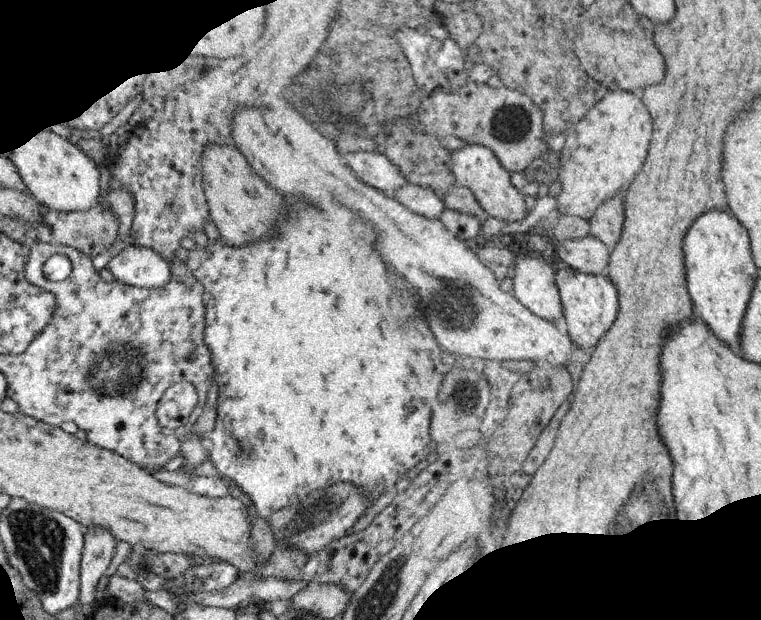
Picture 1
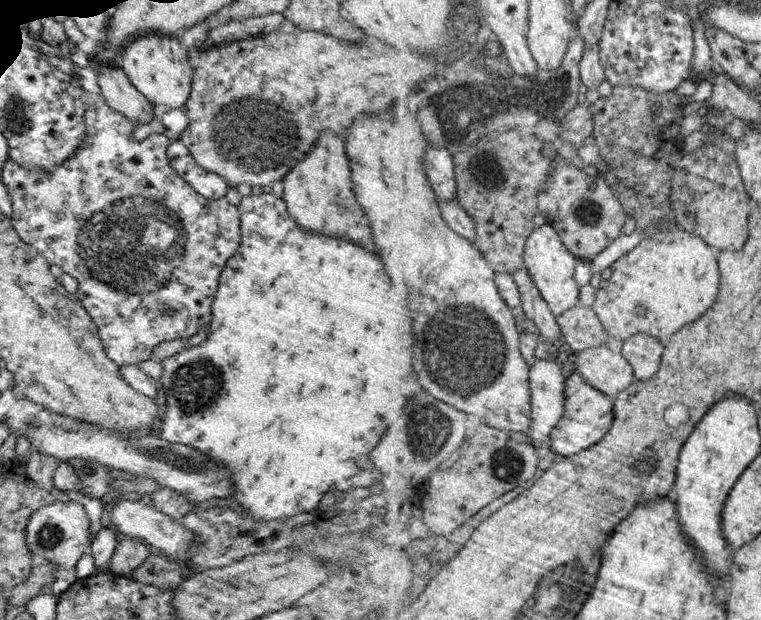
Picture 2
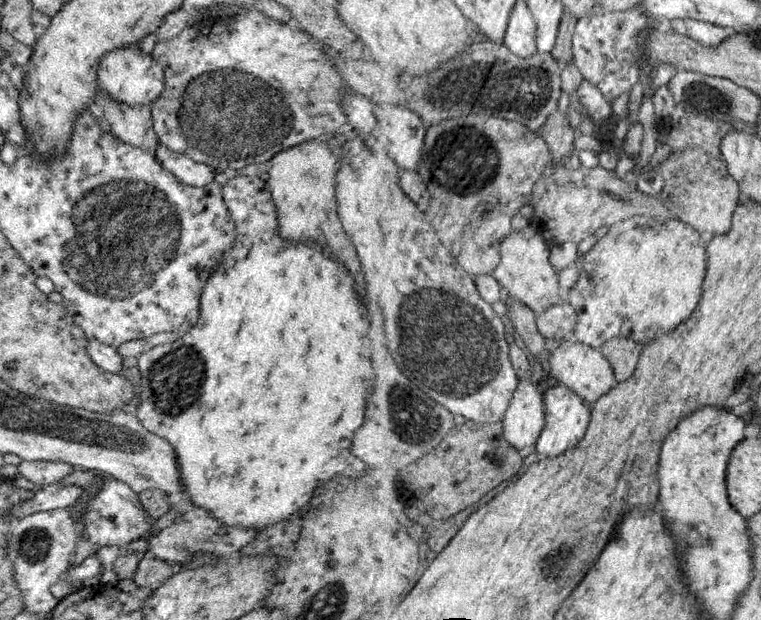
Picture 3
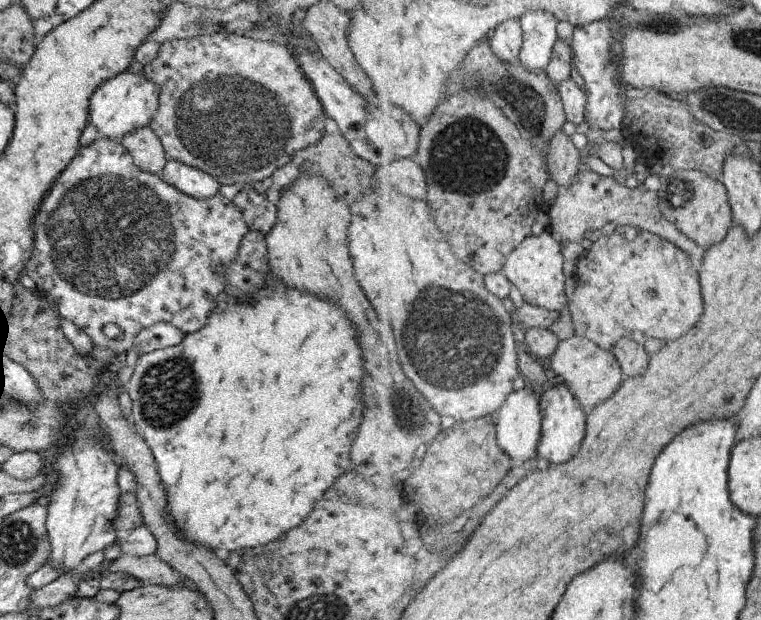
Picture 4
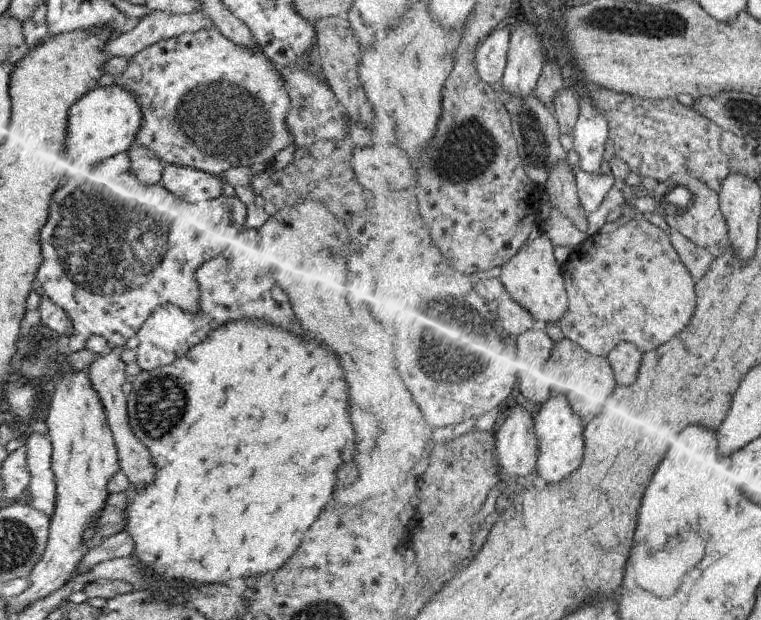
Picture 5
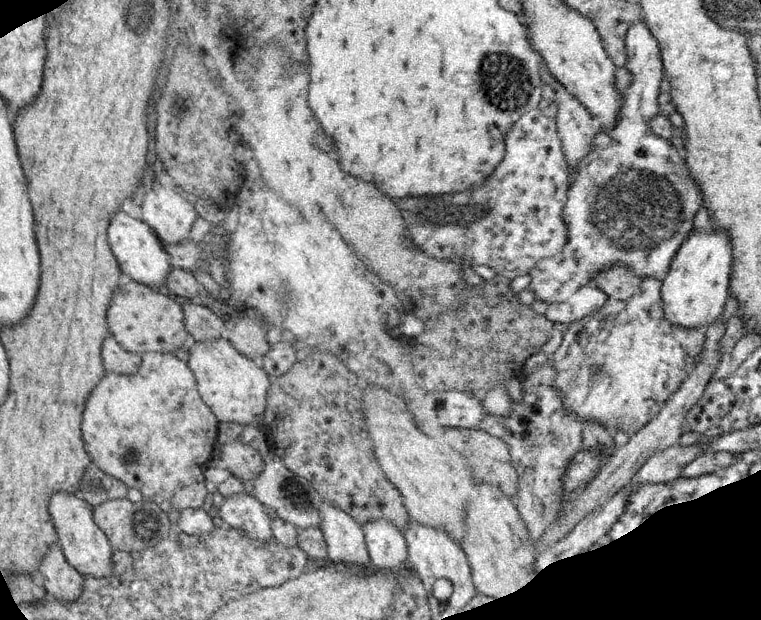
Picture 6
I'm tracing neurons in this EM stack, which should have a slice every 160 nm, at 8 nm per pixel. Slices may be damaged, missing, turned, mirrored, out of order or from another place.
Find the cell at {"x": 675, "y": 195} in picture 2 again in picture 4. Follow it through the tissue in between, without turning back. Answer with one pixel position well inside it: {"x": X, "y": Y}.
{"x": 700, "y": 206}

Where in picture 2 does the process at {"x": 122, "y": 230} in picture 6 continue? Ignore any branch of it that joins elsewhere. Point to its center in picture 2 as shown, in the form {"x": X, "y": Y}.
{"x": 590, "y": 415}

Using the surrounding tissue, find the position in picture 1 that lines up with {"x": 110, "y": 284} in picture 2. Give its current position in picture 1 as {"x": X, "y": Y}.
{"x": 112, "y": 414}

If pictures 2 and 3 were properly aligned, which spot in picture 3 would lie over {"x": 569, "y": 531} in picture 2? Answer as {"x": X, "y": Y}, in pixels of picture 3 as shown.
{"x": 562, "y": 515}

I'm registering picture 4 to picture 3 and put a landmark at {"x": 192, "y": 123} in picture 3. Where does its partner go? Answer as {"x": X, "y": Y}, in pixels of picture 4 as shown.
{"x": 195, "y": 131}

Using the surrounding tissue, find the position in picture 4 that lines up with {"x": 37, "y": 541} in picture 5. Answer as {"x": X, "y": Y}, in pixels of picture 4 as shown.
{"x": 33, "y": 539}

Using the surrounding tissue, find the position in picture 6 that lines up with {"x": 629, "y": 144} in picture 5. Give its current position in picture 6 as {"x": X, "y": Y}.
{"x": 221, "y": 556}

